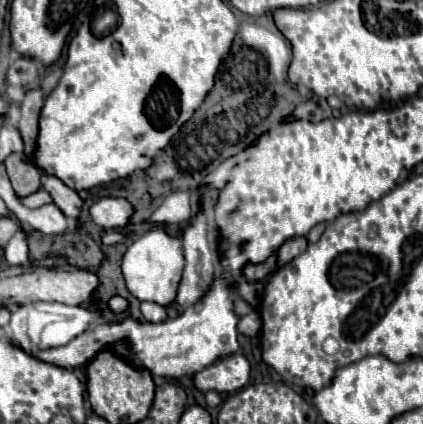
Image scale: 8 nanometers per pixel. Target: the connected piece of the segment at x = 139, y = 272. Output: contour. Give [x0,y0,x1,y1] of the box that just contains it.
[121,228,185,306]

